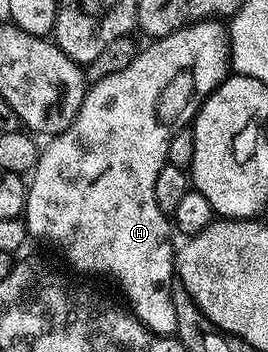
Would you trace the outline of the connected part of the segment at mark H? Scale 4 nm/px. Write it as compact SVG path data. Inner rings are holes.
M201 20L199 24L189 24L188 27L171 32L169 36L162 36L151 41L148 49L137 51L134 62L126 66L126 70L118 70L118 74L112 74L102 80L95 81L85 91L84 101L78 110L76 120L64 132L51 137L48 144L43 145L42 151L36 157L36 167L30 173L28 184L28 197L24 207L23 221L28 228L28 235L33 241L49 240L74 267L80 272L93 272L96 276L109 276L120 283L124 296L129 300L130 311L137 320L154 334L159 336L176 336L178 326L178 314L176 303L172 297L172 283L174 280L174 244L172 248L172 236L174 228L169 217L160 209L154 198L154 182L158 182L158 170L168 163L168 143L172 135L179 128L191 125L196 119L196 111L204 105L204 100L212 93L224 77L230 72L230 49L228 46L228 34L225 25L220 20Z

